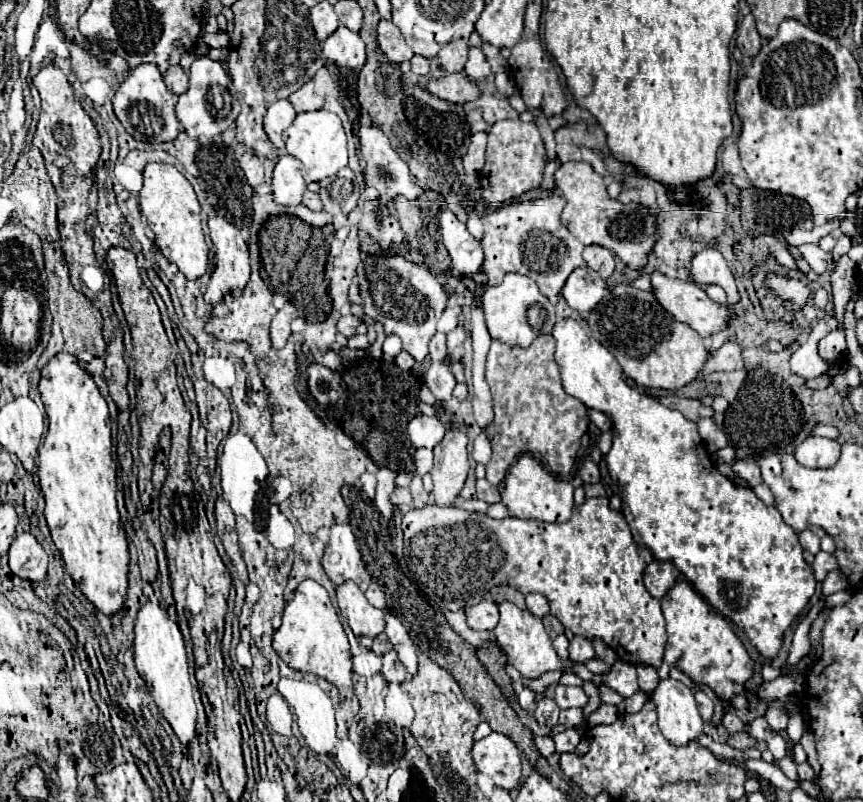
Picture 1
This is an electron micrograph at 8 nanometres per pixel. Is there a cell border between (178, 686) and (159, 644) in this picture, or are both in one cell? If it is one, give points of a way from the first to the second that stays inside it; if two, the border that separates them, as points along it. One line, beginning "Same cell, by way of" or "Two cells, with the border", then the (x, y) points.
Same cell, by way of (163, 668)

